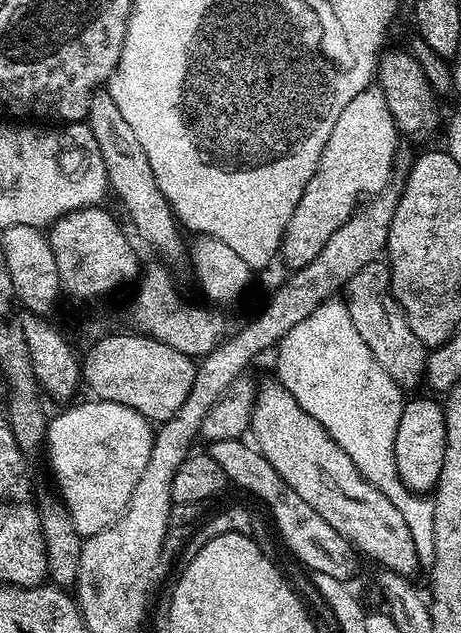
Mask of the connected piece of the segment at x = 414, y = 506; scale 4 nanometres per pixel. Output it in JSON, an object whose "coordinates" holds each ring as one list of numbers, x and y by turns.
{"coordinates":[[335,296,320,304,308,320,300,320,288,336,284,336,276,347,278,354,277,381,281,382,288,392,312,416,325,430,336,440,336,444,356,464,356,468,369,482,396,508,400,508,400,516,404,516,404,524,408,524,408,532,412,534,412,540,416,544,416,552,419,559,429,560,434,557,434,533,432,532,432,516,434,515,434,503,429,497,410,491,400,480,396,472,396,456,394,445,396,444,396,424,400,424,400,412,404,405,404,391,380,368,376,356,372,356,372,348,364,344,360,332,356,332,356,324,352,324,352,316,348,316,348,308,341,297]]}

